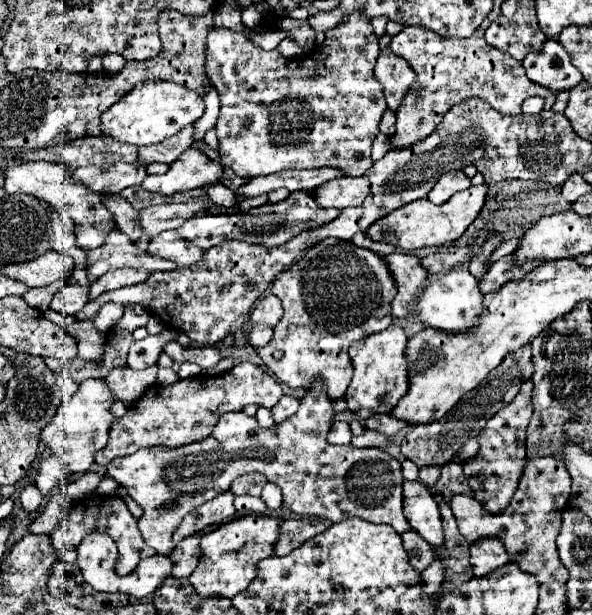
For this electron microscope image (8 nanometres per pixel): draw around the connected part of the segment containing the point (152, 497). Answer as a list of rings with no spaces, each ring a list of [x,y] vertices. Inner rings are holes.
[[[318,380],[312,384],[312,388],[300,400],[298,412],[294,416],[290,416],[286,422],[274,426],[272,430],[262,430],[258,426],[256,418],[250,418],[244,412],[230,412],[220,418],[212,436],[202,442],[180,446],[176,450],[168,450],[168,448],[138,450],[136,454],[114,458],[108,464],[106,472],[120,486],[126,486],[130,498],[144,510],[144,516],[138,520],[144,542],[148,546],[152,546],[158,554],[166,554],[166,556],[174,550],[172,532],[182,522],[182,518],[196,506],[230,490],[230,484],[236,480],[236,476],[242,476],[248,472],[260,472],[268,478],[268,482],[278,484],[284,494],[284,506],[288,510],[300,514],[302,518],[326,518],[332,522],[342,522],[346,518],[358,516],[366,522],[390,524],[398,534],[408,532],[410,526],[402,514],[402,480],[404,478],[400,472],[400,462],[386,456],[386,452],[382,452],[378,448],[360,448],[358,450],[352,446],[328,444],[326,434],[328,434],[330,426],[332,426],[332,402],[326,396],[324,382]],[[252,428],[256,430],[254,436],[250,436]],[[168,502],[174,502],[176,508],[172,512],[156,514]]]

